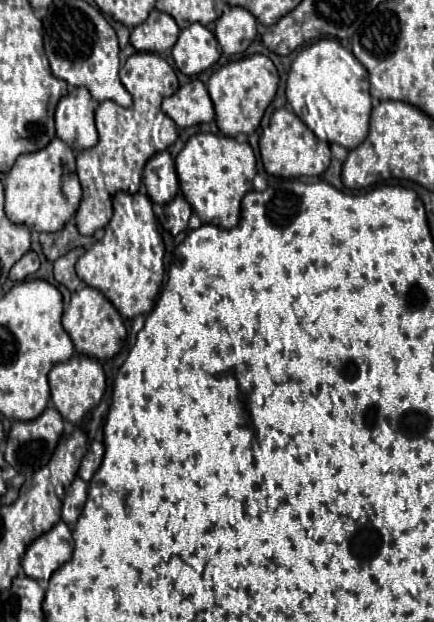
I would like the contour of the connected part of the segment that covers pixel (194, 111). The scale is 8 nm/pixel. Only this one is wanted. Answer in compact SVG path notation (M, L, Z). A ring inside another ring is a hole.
M200 79L182 85L174 95L166 97L162 111L178 125L192 127L200 123L210 123L214 119L212 99Z

